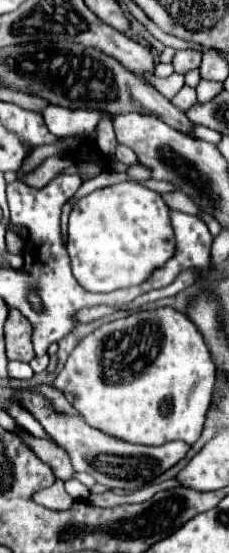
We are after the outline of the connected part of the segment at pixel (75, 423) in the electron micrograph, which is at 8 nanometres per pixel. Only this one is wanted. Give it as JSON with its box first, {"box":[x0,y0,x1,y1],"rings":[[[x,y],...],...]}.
{"box":[20,394,192,490],"rings":[[[20,394],[20,402],[24,402],[22,406],[44,426],[44,430],[54,438],[54,442],[70,454],[70,460],[76,472],[86,472],[94,476],[98,484],[104,484],[108,488],[122,488],[122,490],[144,488],[162,472],[178,464],[192,448],[186,442],[168,442],[164,446],[136,446],[130,442],[120,442],[118,438],[112,438],[88,426],[82,418],[56,414],[48,404],[48,400],[42,396]]]}

